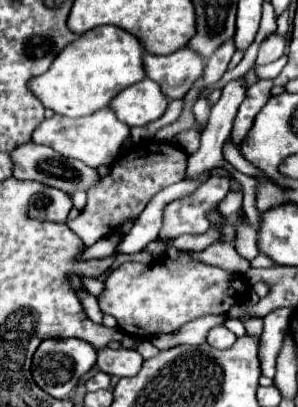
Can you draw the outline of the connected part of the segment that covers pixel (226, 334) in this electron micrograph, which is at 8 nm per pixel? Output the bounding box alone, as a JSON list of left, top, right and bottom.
[207,325,237,349]

